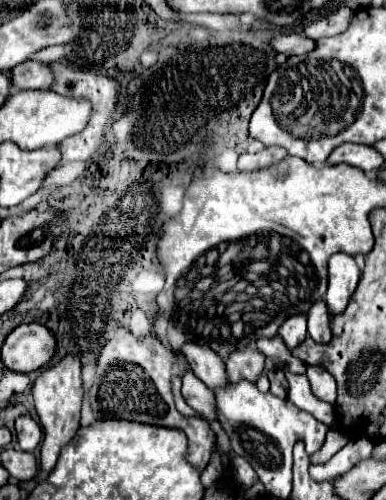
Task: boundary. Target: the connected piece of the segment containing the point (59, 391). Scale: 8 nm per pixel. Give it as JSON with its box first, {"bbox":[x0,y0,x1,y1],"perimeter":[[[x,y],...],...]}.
{"bbox":[31,354,83,472],"perimeter":[[[67,354],[53,368],[47,368],[45,372],[41,372],[31,392],[35,398],[35,410],[37,410],[39,422],[45,432],[43,446],[41,446],[41,470],[51,472],[53,466],[57,464],[61,448],[67,442],[71,442],[79,430],[79,412],[81,412],[81,400],[83,400],[83,378],[81,378],[79,356]]]}

